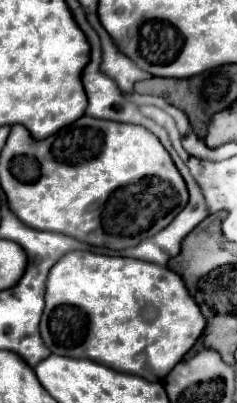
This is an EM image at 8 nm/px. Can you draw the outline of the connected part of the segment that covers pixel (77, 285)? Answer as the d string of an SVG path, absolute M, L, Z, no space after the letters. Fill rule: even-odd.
M76 250L64 254L48 274L46 306L40 322L40 332L44 344L52 354L88 358L120 372L132 372L142 378L162 380L174 368L174 364L178 364L194 346L204 326L206 320L198 304L188 294L184 280L166 266L142 262L136 258L102 256L86 250ZM148 306L156 308L158 312L152 322L146 322L142 318L142 310Z

